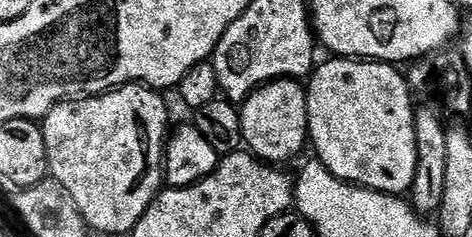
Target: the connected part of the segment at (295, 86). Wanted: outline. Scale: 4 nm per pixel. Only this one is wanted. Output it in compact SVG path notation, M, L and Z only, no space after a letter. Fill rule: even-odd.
M297 80L270 82L254 90L240 103L241 141L244 149L270 164L285 164L304 152L309 142L309 117L307 116L306 87Z

